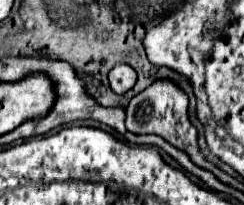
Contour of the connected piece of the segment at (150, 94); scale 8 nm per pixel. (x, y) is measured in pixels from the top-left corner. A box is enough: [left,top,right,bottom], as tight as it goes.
[126,79,228,179]

